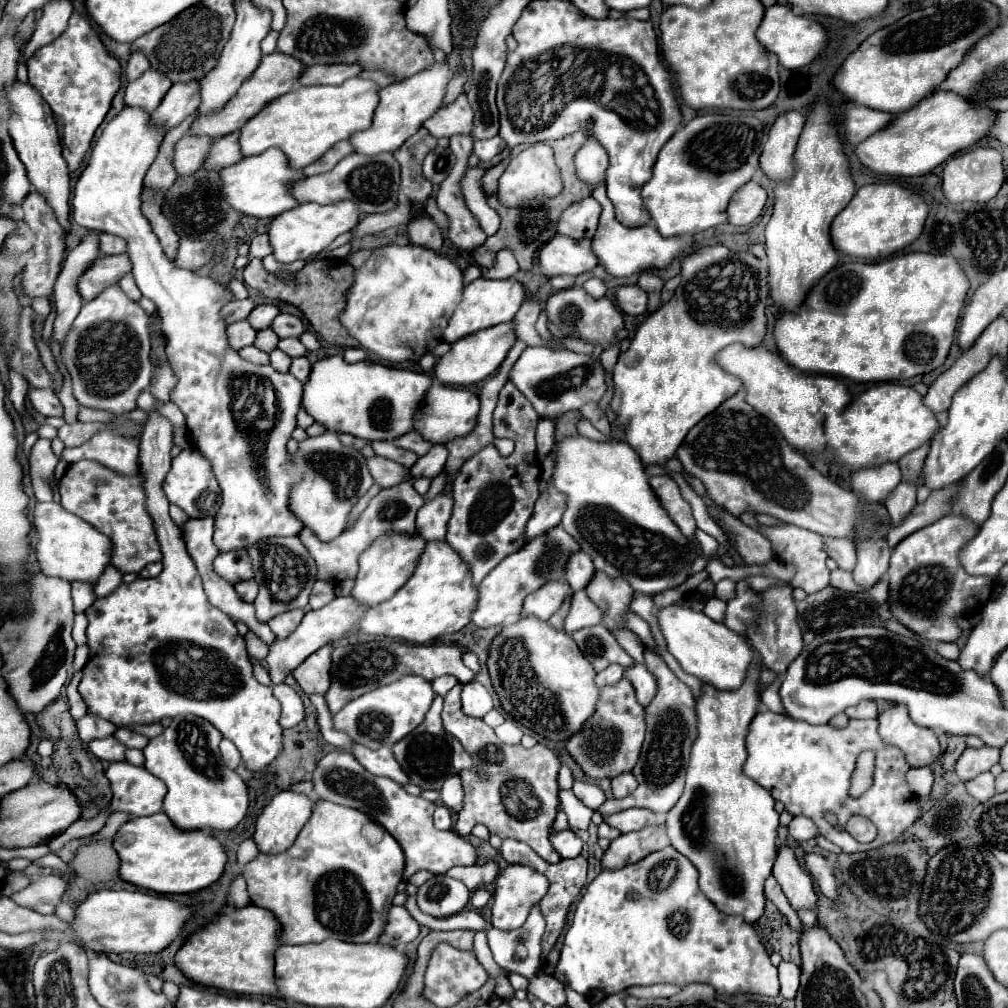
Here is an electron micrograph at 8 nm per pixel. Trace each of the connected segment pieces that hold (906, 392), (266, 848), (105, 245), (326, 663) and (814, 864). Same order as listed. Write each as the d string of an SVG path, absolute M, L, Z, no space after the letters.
M897 383L875 385L861 395L857 395L851 405L841 413L825 419L825 447L831 451L833 459L849 465L849 469L861 469L871 465L881 465L885 461L899 461L903 455L925 445L939 431L935 413L923 403L923 397L913 389Z
M281 791L277 793L271 803L263 809L263 813L259 815L257 823L255 823L255 843L259 845L259 851L263 853L281 853L287 847L293 845L295 837L299 835L299 831L303 829L303 825L309 821L311 811L315 809L315 803L319 801L317 795L305 795L305 793L297 793L297 791Z
M99 233L99 251L101 251L103 255L125 253L125 251L127 251L127 243L125 243L125 239L121 239L121 237L117 237L117 235Z
M331 645L321 647L319 651L315 651L315 655L311 655L307 661L301 663L301 667L297 667L293 671L293 677L301 685L303 693L307 693L307 695L325 695L327 693L327 687L331 685L331 679L329 679L331 651L333 651Z
M805 849L805 865L807 865L809 873L813 875L813 879L817 881L821 893L835 899L837 897L837 883L835 883L833 867L829 865L829 861L823 855L819 855L811 849Z

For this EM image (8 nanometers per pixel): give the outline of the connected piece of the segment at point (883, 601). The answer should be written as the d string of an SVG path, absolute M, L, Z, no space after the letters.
M881 579L879 585L875 585L875 587L869 589L869 593L871 593L871 597L873 597L879 605L889 607L889 579Z

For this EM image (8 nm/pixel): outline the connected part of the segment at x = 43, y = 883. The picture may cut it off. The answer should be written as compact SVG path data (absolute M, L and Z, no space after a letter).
M47 875L29 883L25 889L13 893L11 899L21 907L47 915L53 913L55 905L61 901L63 891L65 891L65 881L59 875Z

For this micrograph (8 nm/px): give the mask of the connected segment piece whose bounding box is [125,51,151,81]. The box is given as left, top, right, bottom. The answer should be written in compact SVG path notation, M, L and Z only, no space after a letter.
M135 51L127 63L127 69L125 69L125 75L127 79L137 79L143 71L147 71L151 67L151 63L147 63L147 57L141 53L141 51Z

